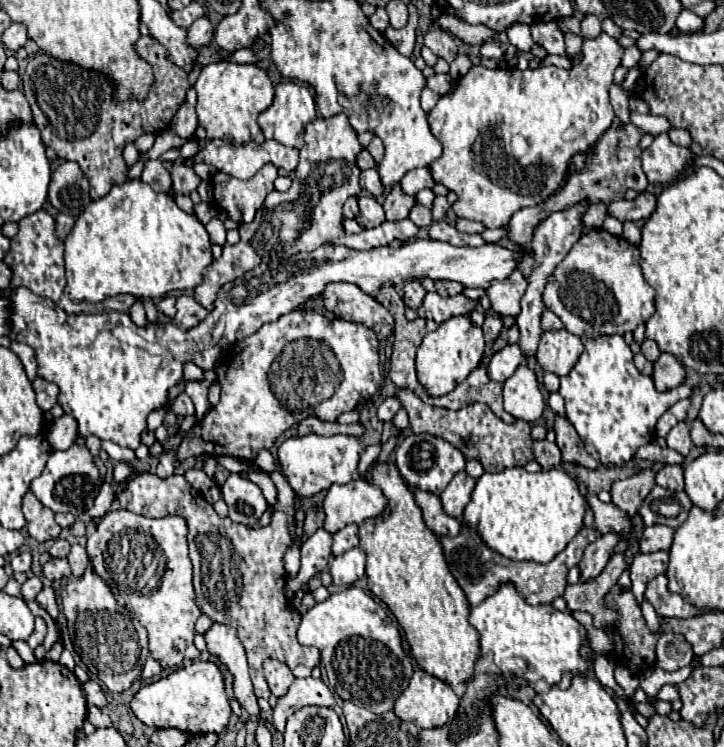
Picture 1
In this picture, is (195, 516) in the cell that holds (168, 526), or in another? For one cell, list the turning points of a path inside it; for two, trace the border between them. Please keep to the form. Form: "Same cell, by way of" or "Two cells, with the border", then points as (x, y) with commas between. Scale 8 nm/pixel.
Two cells, with the border (121, 508), (150, 518), (179, 516), (185, 519), (188, 529), (188, 556), (193, 566), (192, 582), (195, 601)

